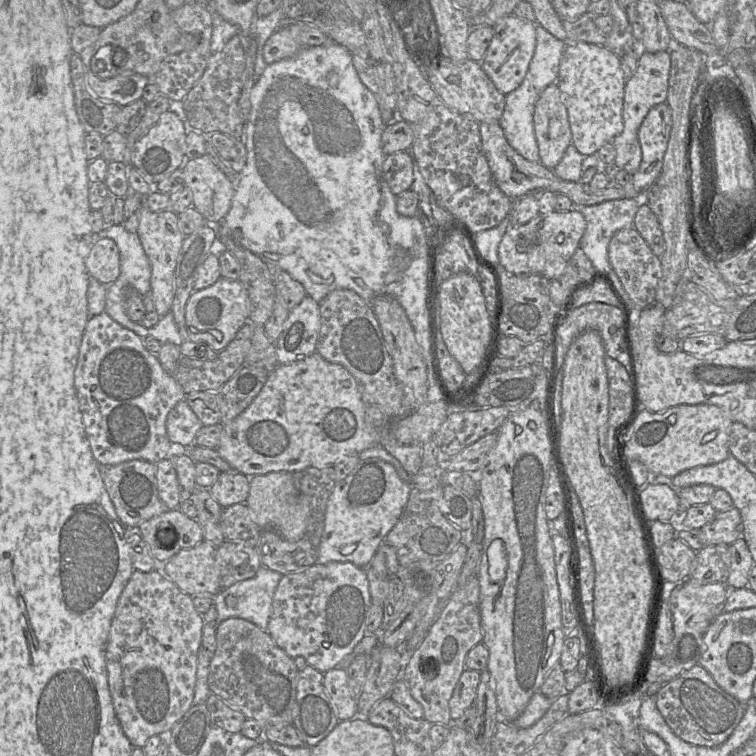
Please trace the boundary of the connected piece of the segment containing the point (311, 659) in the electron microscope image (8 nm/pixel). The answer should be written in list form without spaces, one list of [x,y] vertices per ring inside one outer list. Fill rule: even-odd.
[[[316,562],[304,570],[282,576],[273,595],[272,613],[266,631],[275,644],[292,659],[301,656],[308,665],[325,673],[337,667],[350,655],[365,636],[370,606],[369,582],[363,568],[351,562]]]

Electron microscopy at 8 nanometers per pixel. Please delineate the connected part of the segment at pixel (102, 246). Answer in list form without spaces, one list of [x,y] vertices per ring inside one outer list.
[[[111,238],[97,239],[85,261],[90,278],[110,285],[120,275],[120,252]]]

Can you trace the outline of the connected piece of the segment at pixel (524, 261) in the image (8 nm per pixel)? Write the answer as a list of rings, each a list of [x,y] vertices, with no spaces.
[[[579,209],[539,214],[528,223],[507,230],[498,247],[499,263],[509,274],[532,274],[557,279],[580,248],[585,230],[586,220]]]

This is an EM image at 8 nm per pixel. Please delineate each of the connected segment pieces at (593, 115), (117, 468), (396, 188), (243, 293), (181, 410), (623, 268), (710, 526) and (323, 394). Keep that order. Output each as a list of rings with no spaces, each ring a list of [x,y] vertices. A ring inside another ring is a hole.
[[[586,42],[568,43],[560,61],[556,84],[562,92],[562,99],[568,112],[572,144],[581,155],[597,154],[605,144],[612,143],[622,132],[626,79],[621,68],[621,59],[606,46]]]
[[[130,460],[103,467],[103,481],[116,514],[127,527],[139,527],[144,521],[164,513],[167,509],[157,489],[157,466],[145,460]]]
[[[399,151],[386,155],[382,170],[385,181],[396,196],[411,188],[413,163],[414,158],[410,151]]]
[[[220,277],[209,287],[194,290],[185,308],[186,337],[193,342],[203,342],[220,352],[235,337],[249,319],[250,300],[246,288],[238,280]]]
[[[185,399],[180,400],[167,415],[166,430],[172,443],[195,445],[195,438],[202,426]]]
[[[634,227],[619,230],[613,235],[608,247],[608,259],[625,291],[639,308],[646,308],[655,303],[657,286],[662,277],[660,258],[652,252],[646,241]]]
[[[737,508],[717,512],[715,516],[700,528],[700,540],[704,546],[732,544],[742,537],[742,519]]]
[[[314,352],[292,363],[277,365],[252,403],[235,419],[223,425],[221,441],[215,450],[230,464],[231,470],[248,477],[278,471],[298,472],[308,467],[334,466],[350,455],[381,446],[382,431],[366,424],[366,407],[349,371]]]

